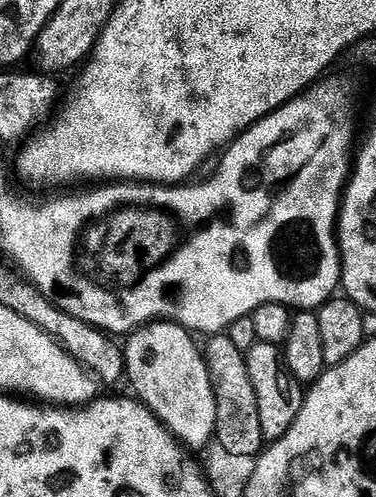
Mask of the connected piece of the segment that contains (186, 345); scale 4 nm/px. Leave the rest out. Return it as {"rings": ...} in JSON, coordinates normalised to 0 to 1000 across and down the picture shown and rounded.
{"rings":[[[412,646],[367,660],[330,690],[330,755],[356,777],[354,793],[476,891],[505,903],[561,889],[572,855],[569,791],[540,712],[516,682],[476,650]]]}

